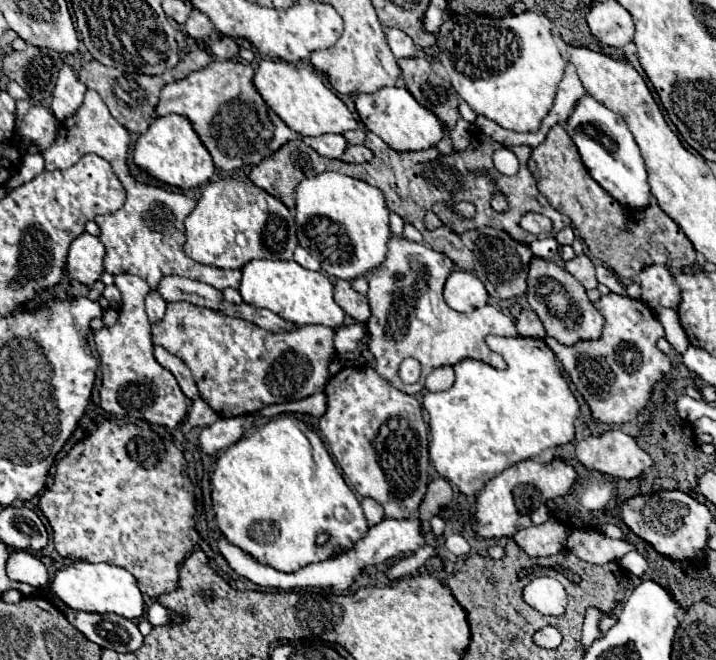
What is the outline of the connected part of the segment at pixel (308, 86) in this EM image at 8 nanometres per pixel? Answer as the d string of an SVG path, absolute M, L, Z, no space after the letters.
M261 59L259 69L255 71L253 85L267 101L267 105L299 135L325 135L325 133L345 133L349 129L357 129L359 123L347 109L347 105L323 83L321 77L313 69L297 69L285 61Z

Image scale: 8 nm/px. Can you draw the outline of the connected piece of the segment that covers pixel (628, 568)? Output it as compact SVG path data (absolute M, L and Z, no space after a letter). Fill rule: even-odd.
M631 551L627 553L621 561L619 561L621 569L627 573L627 577L631 581L639 581L643 577L643 573L647 571L647 561L637 553L637 551Z

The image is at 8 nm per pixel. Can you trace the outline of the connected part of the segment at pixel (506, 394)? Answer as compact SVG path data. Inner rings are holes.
M489 335L489 349L503 355L507 369L497 371L481 361L465 359L459 361L455 369L455 383L451 389L441 393L425 393L423 407L431 415L431 443L429 457L441 477L455 483L465 495L477 493L485 481L493 479L497 473L507 467L533 459L539 453L571 443L575 439L575 417L579 415L579 403L563 377L561 367L557 365L555 353L543 339L527 339L527 337L497 337Z

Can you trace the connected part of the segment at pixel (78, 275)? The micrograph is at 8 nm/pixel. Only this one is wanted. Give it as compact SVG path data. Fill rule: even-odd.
M81 233L69 247L67 257L67 275L77 279L79 283L91 287L95 281L101 279L105 259L105 245L99 237Z

